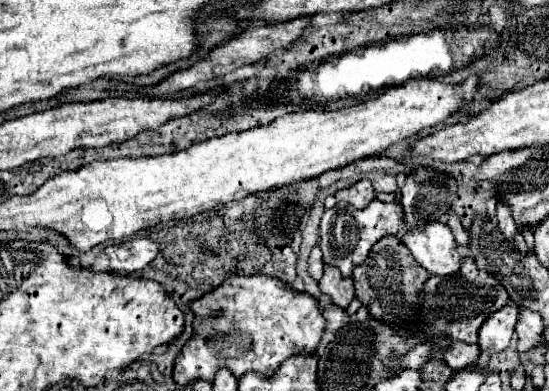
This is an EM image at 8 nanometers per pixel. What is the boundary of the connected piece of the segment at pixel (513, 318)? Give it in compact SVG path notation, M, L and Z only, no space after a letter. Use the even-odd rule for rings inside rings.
M506 305L506 309L500 309L498 313L494 313L486 319L486 325L482 325L482 329L478 333L478 339L480 339L478 345L480 345L482 353L480 353L474 369L480 369L482 365L486 365L492 353L508 347L514 327L518 323L518 313L520 313L520 309L516 305Z

